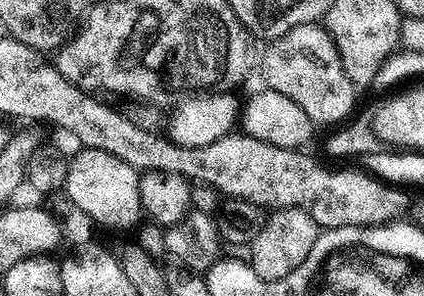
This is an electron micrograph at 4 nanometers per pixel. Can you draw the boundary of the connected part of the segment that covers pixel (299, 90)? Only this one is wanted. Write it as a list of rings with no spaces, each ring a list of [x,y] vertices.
[[[319,23],[299,25],[285,37],[270,40],[266,47],[267,52],[261,55],[261,71],[263,67],[266,86],[289,97],[289,101],[297,101],[312,123],[339,125],[352,114],[350,111],[355,107],[357,88],[351,84],[349,77],[345,77],[337,45],[333,45],[333,37],[329,37],[326,26]]]

